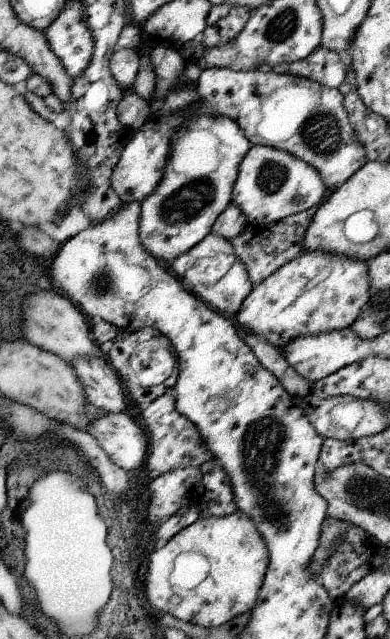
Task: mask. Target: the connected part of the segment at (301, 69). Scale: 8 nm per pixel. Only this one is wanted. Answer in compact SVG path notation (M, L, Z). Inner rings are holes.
M319 47L313 55L309 55L303 61L289 63L289 65L281 63L275 65L275 69L271 67L271 71L275 71L277 75L293 75L293 77L309 79L315 81L317 85L337 89L341 83L345 83L347 65L335 51Z

